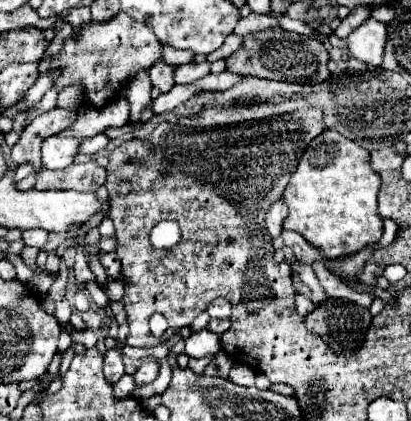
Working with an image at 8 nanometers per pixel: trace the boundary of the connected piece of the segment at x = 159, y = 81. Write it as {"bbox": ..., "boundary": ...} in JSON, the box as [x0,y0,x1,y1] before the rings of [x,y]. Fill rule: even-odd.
{"bbox":[149,60,176,93],"boundary":[[[160,60],[154,65],[154,69],[149,70],[152,85],[154,85],[160,93],[166,93],[166,91],[170,91],[170,89],[174,87],[174,69],[176,69],[176,67]]]}

